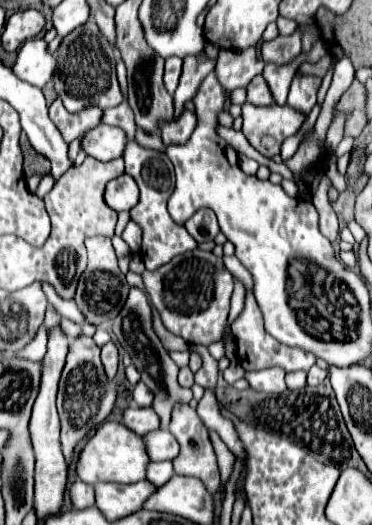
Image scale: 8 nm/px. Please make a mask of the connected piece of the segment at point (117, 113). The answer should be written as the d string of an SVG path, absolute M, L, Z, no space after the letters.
M121 102L119 106L115 108L107 108L105 110L105 116L103 116L103 124L109 124L109 126L117 126L125 132L125 136L129 140L135 138L135 118L133 118L133 110L127 102Z

